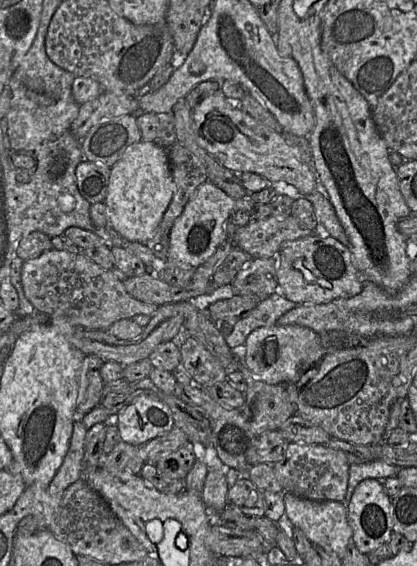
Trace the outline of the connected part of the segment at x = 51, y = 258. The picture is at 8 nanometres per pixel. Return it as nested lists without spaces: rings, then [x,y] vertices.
[[[51,249],[24,261],[21,283],[25,297],[35,311],[49,318],[66,318],[76,328],[107,330],[114,322],[136,315],[152,316],[158,306],[139,301],[129,295],[123,283],[110,270],[89,260],[82,251],[70,253]]]

